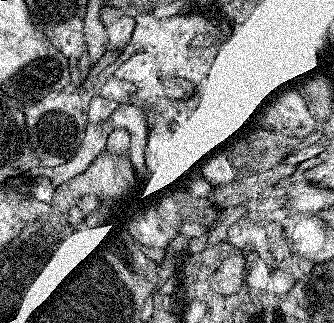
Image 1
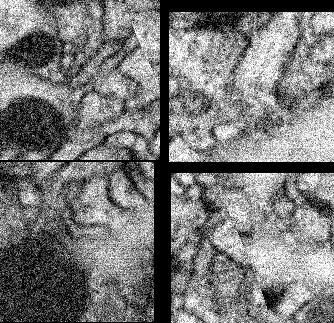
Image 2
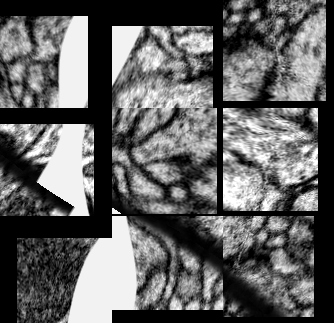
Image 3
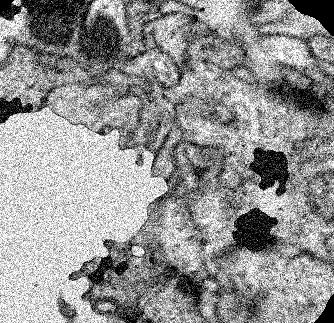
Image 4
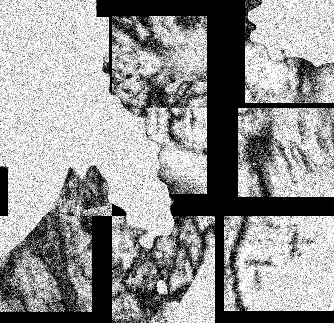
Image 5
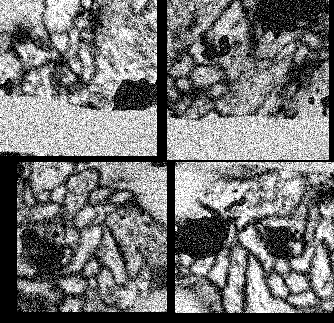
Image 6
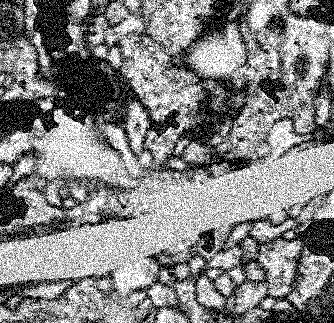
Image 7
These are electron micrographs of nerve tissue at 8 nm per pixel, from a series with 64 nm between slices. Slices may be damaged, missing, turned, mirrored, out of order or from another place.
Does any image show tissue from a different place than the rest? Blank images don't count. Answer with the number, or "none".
5

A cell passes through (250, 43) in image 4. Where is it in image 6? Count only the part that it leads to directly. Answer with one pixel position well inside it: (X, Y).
(60, 43)

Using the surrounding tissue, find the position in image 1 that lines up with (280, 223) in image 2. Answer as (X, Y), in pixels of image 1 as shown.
(274, 203)

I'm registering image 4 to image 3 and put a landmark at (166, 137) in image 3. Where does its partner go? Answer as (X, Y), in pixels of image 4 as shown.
(212, 132)

